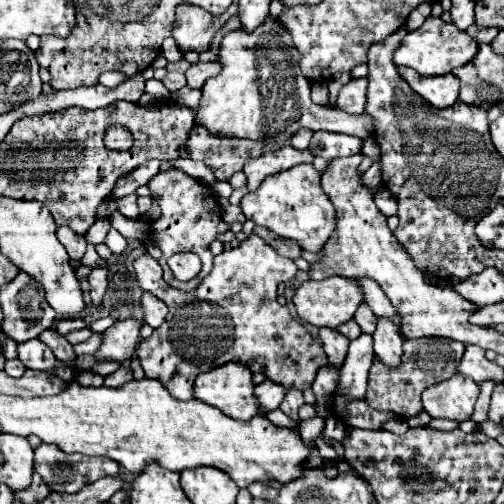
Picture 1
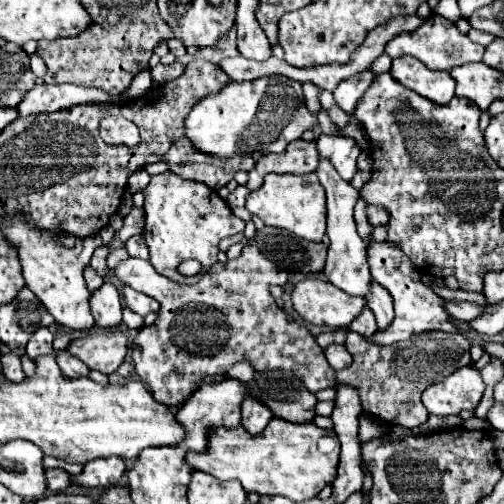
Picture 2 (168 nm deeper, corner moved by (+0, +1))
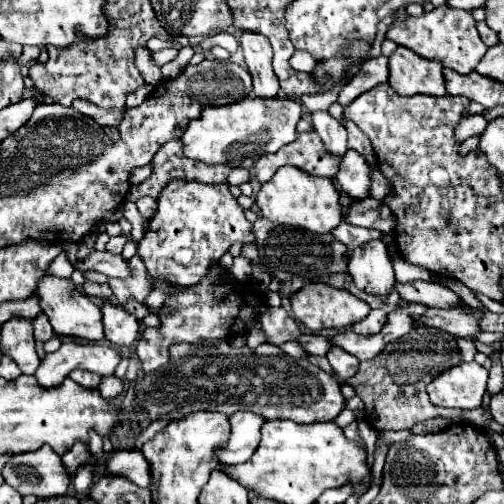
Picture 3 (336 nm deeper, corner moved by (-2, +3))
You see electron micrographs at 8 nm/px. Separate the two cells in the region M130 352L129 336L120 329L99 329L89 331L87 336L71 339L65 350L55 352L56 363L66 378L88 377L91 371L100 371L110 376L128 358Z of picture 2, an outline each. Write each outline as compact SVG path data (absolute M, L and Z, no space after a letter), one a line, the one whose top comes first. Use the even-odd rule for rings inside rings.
M120 329L91 330L87 336L72 338L66 351L80 359L90 371L110 376L128 358L130 340Z
M66 349L55 352L55 355L56 363L58 363L60 371L66 378L88 377L88 373L91 372L86 364L82 363L80 359L71 356Z

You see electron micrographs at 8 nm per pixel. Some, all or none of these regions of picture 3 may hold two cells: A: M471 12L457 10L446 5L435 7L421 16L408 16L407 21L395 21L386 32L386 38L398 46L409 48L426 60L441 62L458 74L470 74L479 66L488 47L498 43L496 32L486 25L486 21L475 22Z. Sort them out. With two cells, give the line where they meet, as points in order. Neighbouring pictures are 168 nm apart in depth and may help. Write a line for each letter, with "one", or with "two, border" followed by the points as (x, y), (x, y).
A: two, border (475, 22), (475, 28), (479, 37), (489, 46)

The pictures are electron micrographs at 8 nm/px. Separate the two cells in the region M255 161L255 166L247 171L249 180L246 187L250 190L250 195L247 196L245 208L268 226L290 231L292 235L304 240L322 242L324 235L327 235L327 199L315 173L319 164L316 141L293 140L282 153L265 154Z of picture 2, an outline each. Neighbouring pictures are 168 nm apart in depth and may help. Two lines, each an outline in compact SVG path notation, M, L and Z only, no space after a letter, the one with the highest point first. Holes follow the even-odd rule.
M293 140L282 153L270 153L255 160L255 166L247 171L249 180L246 187L250 191L258 190L266 175L306 175L316 171L319 164L319 152L316 141Z
M315 172L306 175L266 175L263 185L258 190L250 191L245 208L264 224L290 231L304 240L322 242L324 235L327 235L327 199Z

